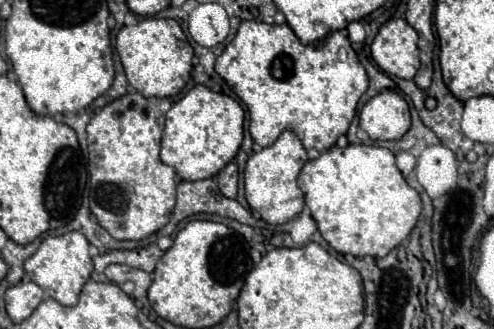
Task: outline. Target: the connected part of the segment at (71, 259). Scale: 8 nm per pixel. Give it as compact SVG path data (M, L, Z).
M68 232L62 236L48 236L34 256L24 262L24 270L32 282L36 282L50 298L62 306L74 306L78 302L80 290L92 274L92 258L88 252L90 244L82 232Z

